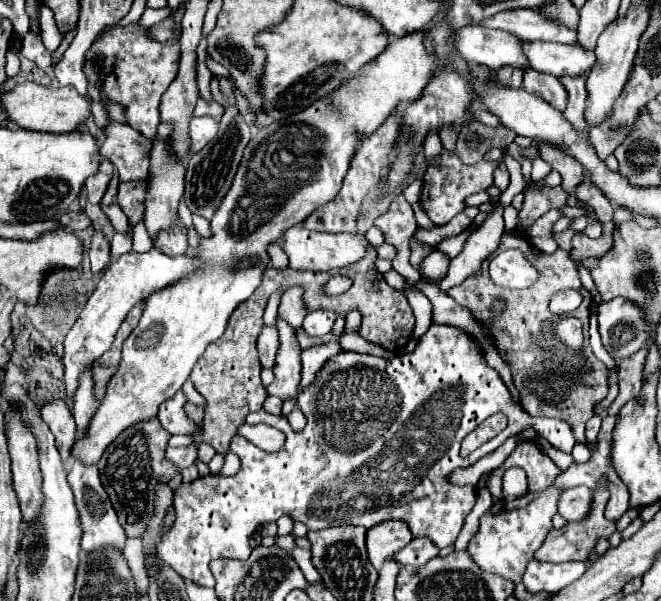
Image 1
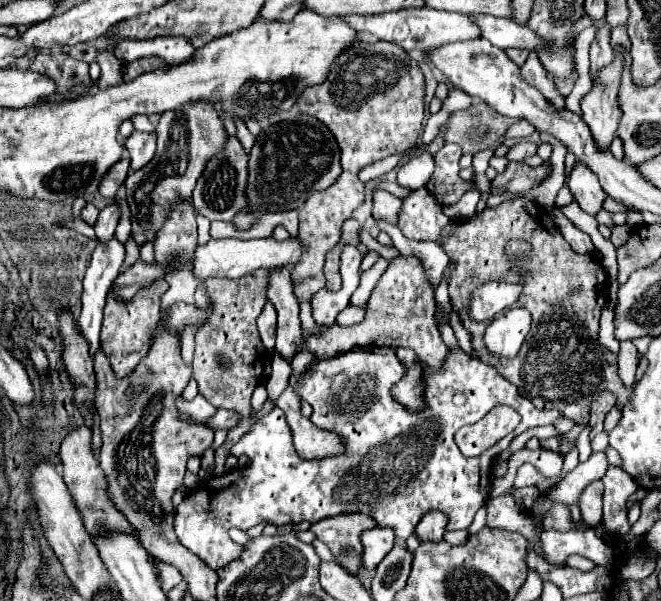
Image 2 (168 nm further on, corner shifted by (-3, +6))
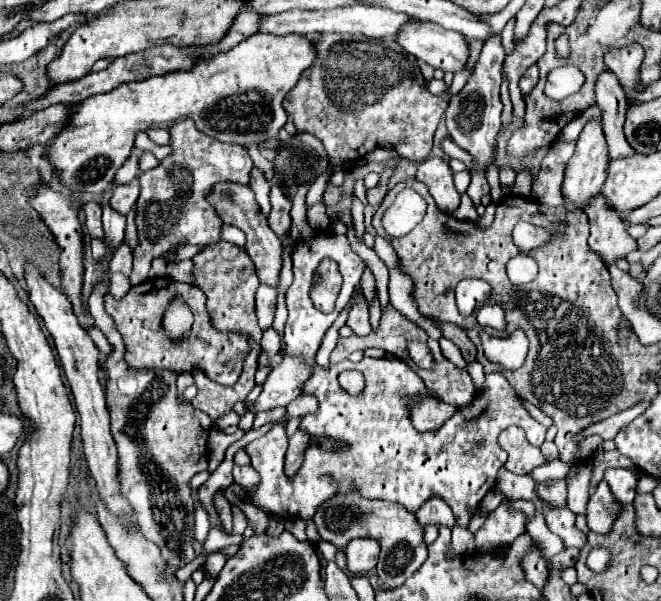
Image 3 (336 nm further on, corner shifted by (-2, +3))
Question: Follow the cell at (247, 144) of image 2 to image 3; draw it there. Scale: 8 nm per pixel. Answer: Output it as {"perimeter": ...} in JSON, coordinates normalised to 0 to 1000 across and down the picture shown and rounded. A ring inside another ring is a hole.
{"perimeter":[[[386,278],[380,283],[378,311],[386,323],[386,329],[395,346],[395,351],[404,361],[410,349],[410,306],[402,300],[398,286]]]}

